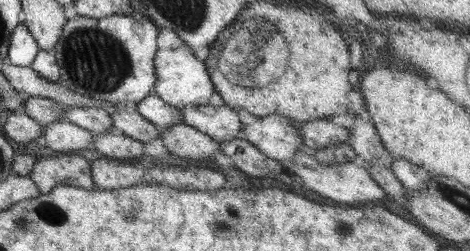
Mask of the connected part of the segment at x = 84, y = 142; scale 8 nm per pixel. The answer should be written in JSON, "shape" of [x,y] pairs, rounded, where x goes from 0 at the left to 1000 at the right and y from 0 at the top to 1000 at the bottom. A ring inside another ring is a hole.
{"shape":[[[138,474],[117,478],[91,502],[91,538],[100,586],[138,614],[168,610],[177,594],[196,594],[200,538]]]}

